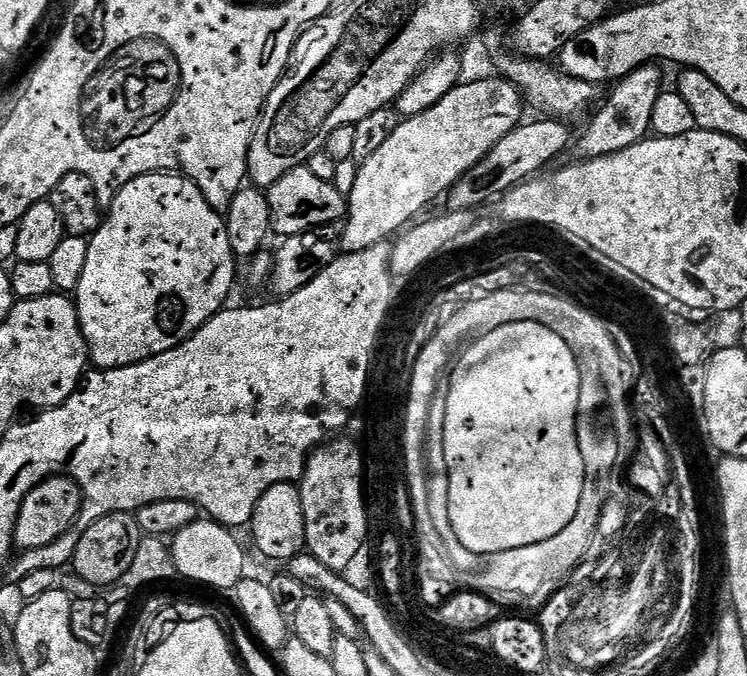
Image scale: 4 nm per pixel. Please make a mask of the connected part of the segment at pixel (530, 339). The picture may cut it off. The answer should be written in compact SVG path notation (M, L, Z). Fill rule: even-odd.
M514 322L506 326L498 326L498 330L485 332L479 338L473 339L459 353L446 384L444 449L449 476L449 512L450 522L453 524L453 530L458 534L459 542L477 556L492 558L500 552L546 542L546 538L554 538L554 534L566 530L570 518L578 514L578 502L582 498L584 489L584 463L576 441L576 411L582 383L579 363L581 364L581 361L572 347L562 342L562 338L554 334L554 330L546 330L546 326L538 322Z

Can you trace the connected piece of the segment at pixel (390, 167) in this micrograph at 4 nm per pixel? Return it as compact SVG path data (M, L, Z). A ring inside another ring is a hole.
M493 78L470 85L458 83L440 102L424 113L401 119L398 130L390 134L390 139L358 167L353 192L346 198L346 223L343 225L345 228L342 228L343 251L366 250L375 244L385 243L401 230L407 229L431 200L439 196L441 199L495 144L502 142L510 130L519 126L524 108L519 88L508 80Z

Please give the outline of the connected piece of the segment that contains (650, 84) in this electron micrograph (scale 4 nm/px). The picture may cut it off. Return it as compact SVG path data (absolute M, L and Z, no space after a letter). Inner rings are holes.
M657 63L644 64L638 70L632 71L630 75L624 76L623 79L615 83L615 88L604 106L589 124L586 132L579 140L577 146L575 143L574 150L580 154L581 159L592 159L594 157L604 157L617 153L618 150L629 149L630 146L636 145L638 141L645 139L651 131L654 105L660 97L663 89L661 65Z

